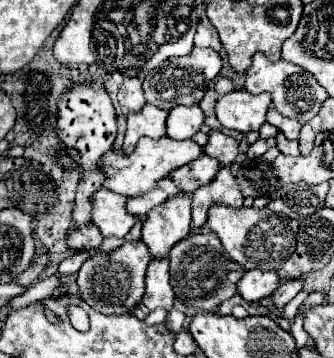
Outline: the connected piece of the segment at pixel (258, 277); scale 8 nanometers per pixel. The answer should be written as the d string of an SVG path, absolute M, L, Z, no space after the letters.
M247 270L243 280L239 280L239 294L245 302L257 302L269 298L281 284L277 272L263 272L263 270Z

